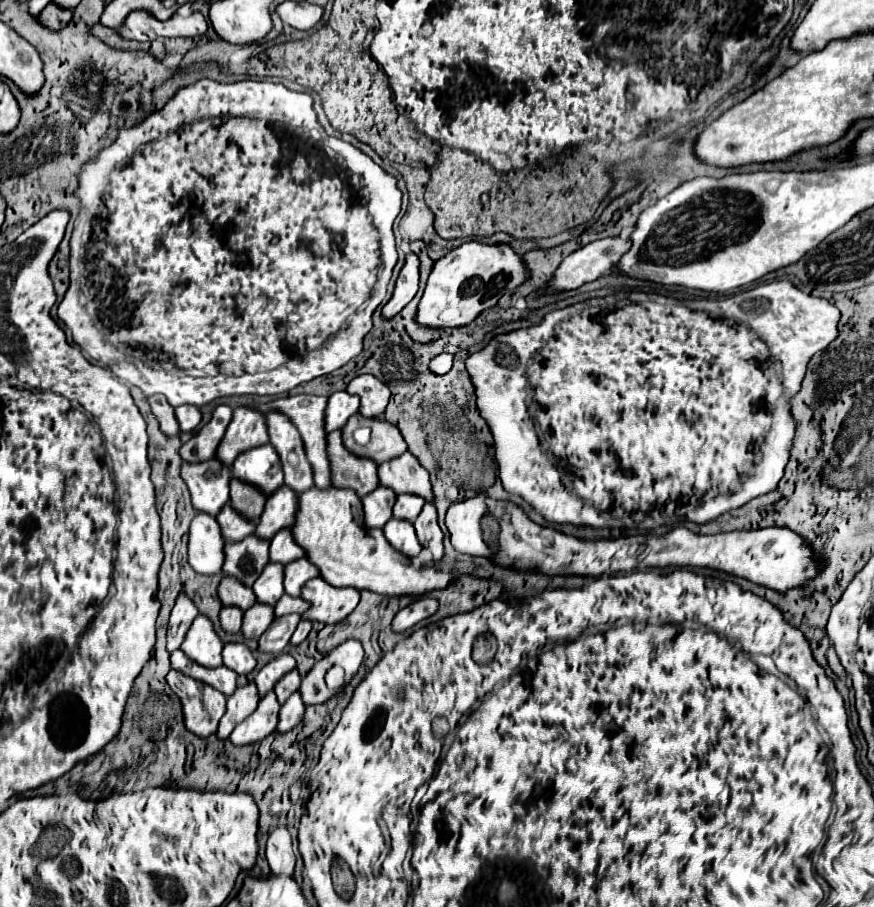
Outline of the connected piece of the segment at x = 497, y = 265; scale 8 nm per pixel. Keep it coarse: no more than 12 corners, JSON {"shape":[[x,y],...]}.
{"shape":[[510,245],[434,263],[416,321],[468,325],[528,279]]}

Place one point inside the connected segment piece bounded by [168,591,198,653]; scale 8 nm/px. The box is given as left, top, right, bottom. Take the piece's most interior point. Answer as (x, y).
(184, 611)

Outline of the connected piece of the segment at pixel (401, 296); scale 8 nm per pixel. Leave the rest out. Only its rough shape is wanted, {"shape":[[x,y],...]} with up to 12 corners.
{"shape":[[406,253],[392,299],[382,307],[392,317],[418,291],[420,259]]}

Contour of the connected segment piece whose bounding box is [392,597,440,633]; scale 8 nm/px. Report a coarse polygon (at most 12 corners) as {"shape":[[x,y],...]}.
{"shape":[[422,597],[398,611],[392,629],[398,633],[432,617],[440,603]]}

